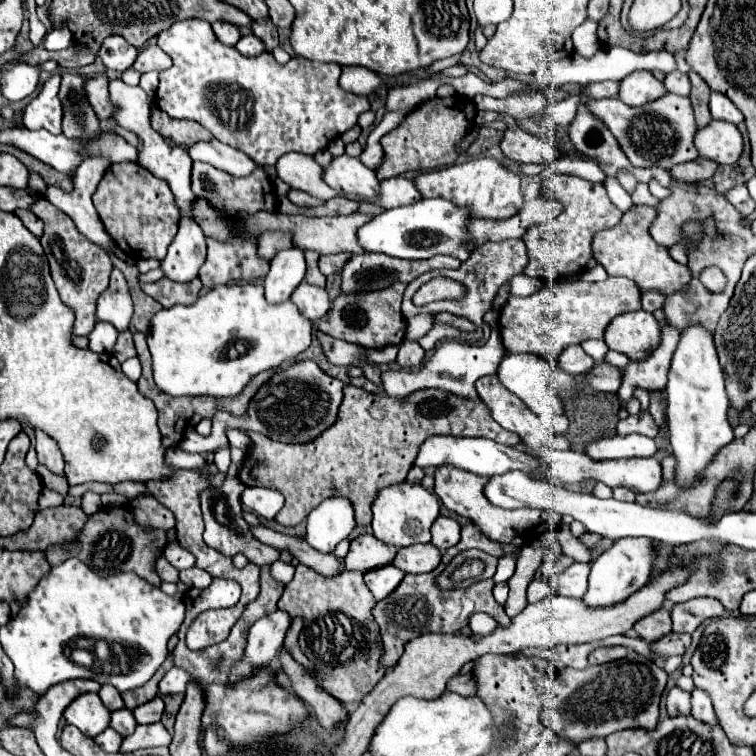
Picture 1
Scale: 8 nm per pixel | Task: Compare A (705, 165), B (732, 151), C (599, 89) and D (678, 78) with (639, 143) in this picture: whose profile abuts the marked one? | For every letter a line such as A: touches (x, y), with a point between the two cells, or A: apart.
A: touches (683, 162)
B: touches (694, 143)
C: touches (602, 98)
D: touches (677, 94)

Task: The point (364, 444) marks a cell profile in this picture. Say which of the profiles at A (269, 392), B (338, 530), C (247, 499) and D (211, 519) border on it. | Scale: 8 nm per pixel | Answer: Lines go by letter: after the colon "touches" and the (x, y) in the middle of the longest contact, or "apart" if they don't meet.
A: touches (306, 441)
B: touches (334, 495)
C: touches (272, 488)
D: touches (241, 481)

